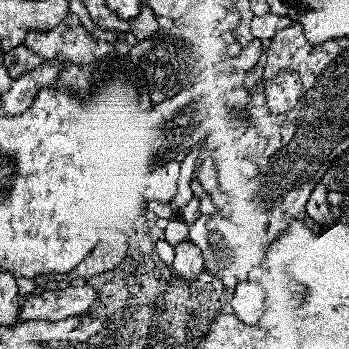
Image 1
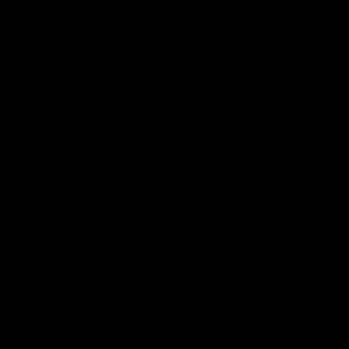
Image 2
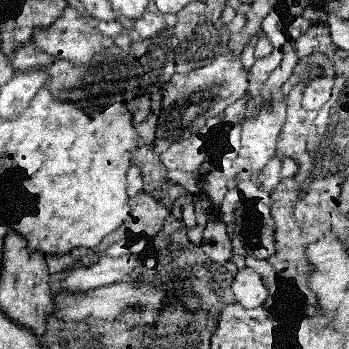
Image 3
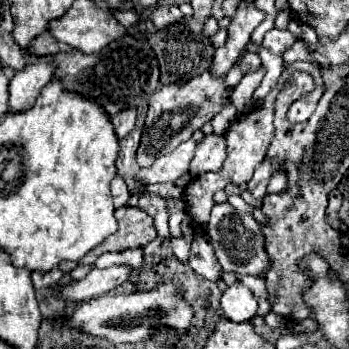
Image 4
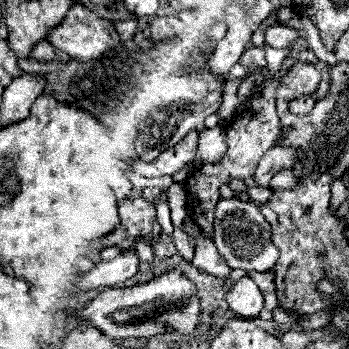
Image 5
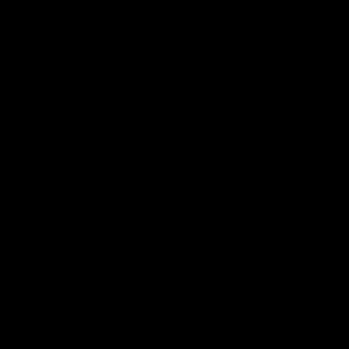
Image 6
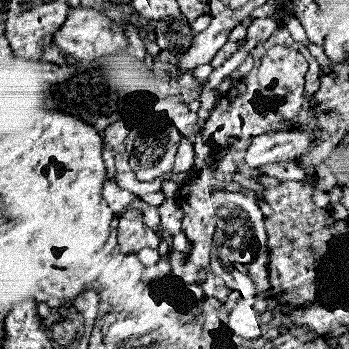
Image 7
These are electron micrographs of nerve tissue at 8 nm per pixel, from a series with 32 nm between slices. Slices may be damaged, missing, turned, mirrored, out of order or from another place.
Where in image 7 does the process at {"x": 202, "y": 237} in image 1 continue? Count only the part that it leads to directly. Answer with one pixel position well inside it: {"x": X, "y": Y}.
{"x": 233, "y": 226}

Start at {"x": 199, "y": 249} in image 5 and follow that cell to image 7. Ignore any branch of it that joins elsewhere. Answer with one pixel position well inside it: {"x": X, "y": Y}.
{"x": 213, "y": 286}

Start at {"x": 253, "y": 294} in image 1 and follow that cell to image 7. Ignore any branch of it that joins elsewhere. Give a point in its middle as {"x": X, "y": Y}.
{"x": 246, "y": 318}

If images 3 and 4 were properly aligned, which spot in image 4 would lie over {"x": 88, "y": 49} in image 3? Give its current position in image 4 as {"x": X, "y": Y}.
{"x": 102, "y": 37}

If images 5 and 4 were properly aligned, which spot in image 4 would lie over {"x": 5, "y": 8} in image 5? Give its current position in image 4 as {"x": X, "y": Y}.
{"x": 9, "y": 1}

